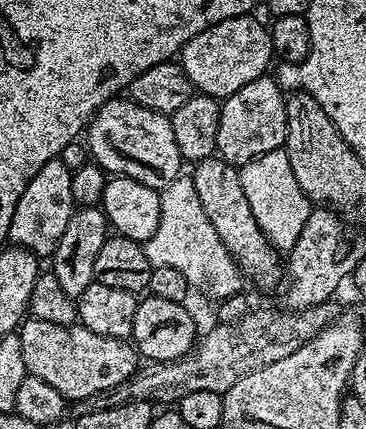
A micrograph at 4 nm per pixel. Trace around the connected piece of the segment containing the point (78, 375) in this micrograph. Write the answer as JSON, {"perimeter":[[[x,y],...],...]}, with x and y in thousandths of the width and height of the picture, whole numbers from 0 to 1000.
{"perimeter":[[[74,739],[46,772],[66,811],[71,869],[109,876],[186,932],[238,928],[262,914],[317,904],[366,874],[383,851],[380,828],[352,795],[306,783],[262,783],[238,760],[131,755],[131,746]]]}

